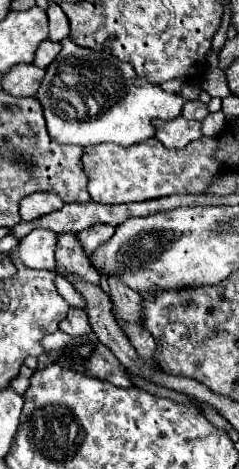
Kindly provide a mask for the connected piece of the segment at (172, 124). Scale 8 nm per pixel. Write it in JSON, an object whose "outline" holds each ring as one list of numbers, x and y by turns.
{"outline":[[184,117,176,119,158,119,156,125,156,139,168,147,168,149,182,149,188,143,202,137,202,123,200,121,188,121]]}

